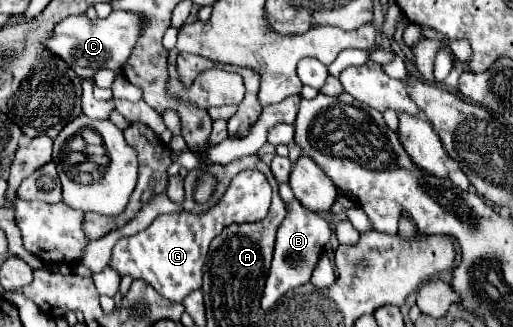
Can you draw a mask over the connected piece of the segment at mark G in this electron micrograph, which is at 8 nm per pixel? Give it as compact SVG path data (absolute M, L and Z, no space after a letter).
M258 170L240 172L220 204L210 208L208 212L194 216L188 212L182 214L162 214L158 216L146 230L120 238L112 250L112 268L118 270L120 276L130 274L132 278L140 278L148 282L156 292L172 302L182 302L192 290L202 286L202 266L208 254L210 242L228 226L228 224L252 223L262 220L270 208L270 184Z

